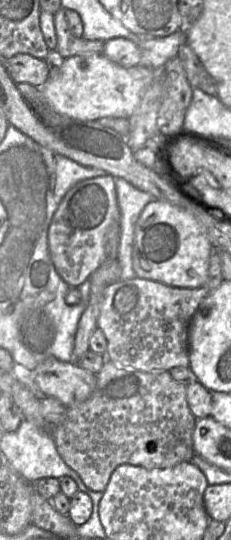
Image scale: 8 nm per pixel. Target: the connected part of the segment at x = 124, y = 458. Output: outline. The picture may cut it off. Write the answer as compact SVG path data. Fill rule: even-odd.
M106 359L96 374L96 386L84 401L67 406L64 420L50 426L50 434L64 462L93 491L103 492L112 472L121 464L166 468L191 461L195 455L193 431L196 417L187 402L187 381L175 380L169 371L145 372Z

